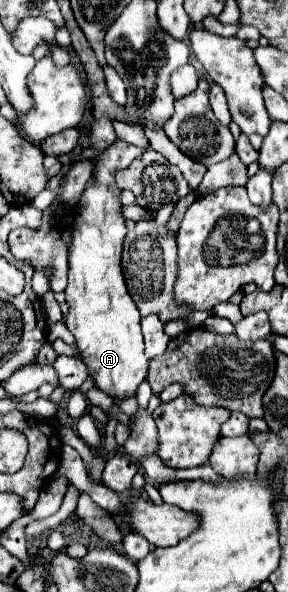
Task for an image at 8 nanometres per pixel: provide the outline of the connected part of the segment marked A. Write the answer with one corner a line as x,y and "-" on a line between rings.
115,141
103,151
97,159
97,185
87,187
77,203
81,205
81,213
77,215
69,247
69,285
65,289
69,313
65,317
65,325
75,335
81,361
87,365
87,373
93,377
95,387
115,401
135,397
137,387
145,381
149,371
139,325
139,309
127,291
121,271
121,249
127,229
117,197
121,191
113,185
115,171
125,169
143,151
143,147
121,145
121,141

